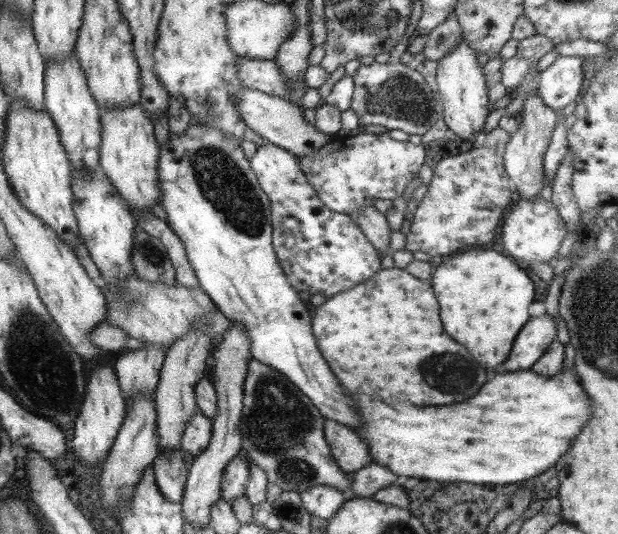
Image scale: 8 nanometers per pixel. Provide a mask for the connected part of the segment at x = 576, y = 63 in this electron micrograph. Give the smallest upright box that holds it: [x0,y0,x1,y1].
[538,55,584,113]

